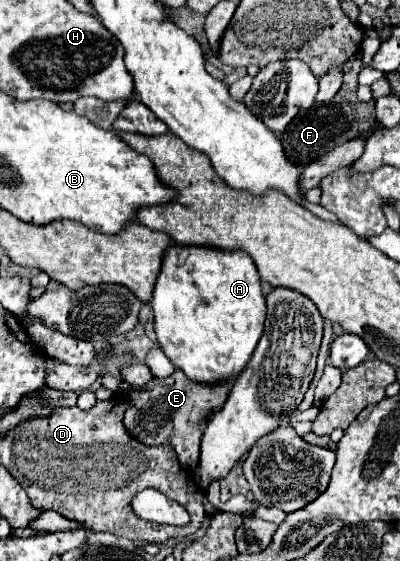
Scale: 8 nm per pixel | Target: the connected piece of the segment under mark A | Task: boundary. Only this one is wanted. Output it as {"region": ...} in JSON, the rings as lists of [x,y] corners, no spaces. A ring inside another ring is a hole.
{"region":[[[172,246],[164,256],[154,296],[154,332],[170,362],[198,384],[232,382],[248,364],[266,318],[260,276],[246,252]]]}

